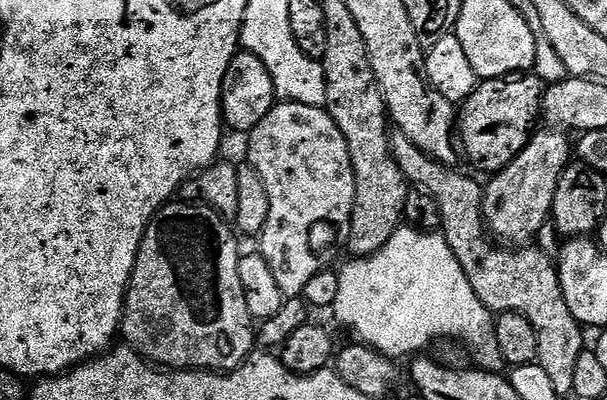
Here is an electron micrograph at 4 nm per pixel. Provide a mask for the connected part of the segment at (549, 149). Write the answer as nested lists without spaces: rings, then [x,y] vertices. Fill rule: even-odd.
[[[562,130],[536,131],[509,166],[486,181],[483,189],[483,223],[496,241],[507,246],[527,246],[543,227],[548,227],[557,182],[572,163],[573,148]]]

